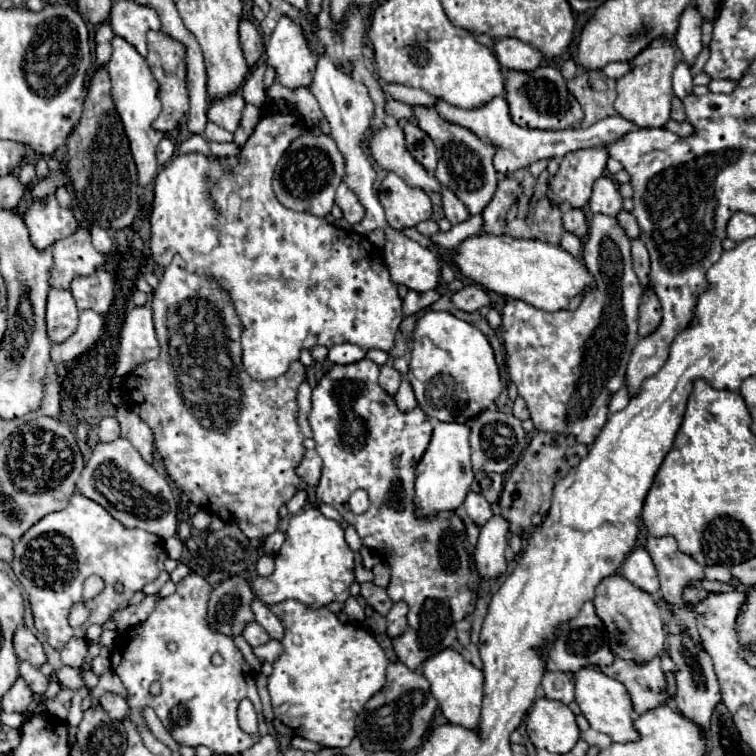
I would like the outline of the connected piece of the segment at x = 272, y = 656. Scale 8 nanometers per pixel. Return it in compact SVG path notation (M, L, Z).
M268 640L268 644L256 646L254 654L260 658L260 662L274 662L282 652L282 644L278 640Z

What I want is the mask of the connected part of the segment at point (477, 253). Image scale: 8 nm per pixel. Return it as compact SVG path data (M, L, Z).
M482 232L478 236L462 240L454 248L452 264L456 264L466 278L474 280L486 290L492 290L500 296L524 300L546 312L566 308L572 296L584 294L584 288L592 286L592 276L588 276L584 264L580 264L578 258L574 258L560 246L542 240L520 240L508 234L494 236Z

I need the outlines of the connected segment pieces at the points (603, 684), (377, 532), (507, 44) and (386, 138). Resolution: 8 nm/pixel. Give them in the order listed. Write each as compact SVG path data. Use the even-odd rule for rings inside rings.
M580 668L574 672L574 700L578 702L582 716L590 722L590 726L598 732L604 732L612 738L612 742L632 742L638 740L638 732L632 728L634 722L634 710L632 710L632 700L618 680L606 676L600 670L594 668Z
M368 358L346 366L334 364L312 390L312 408L308 412L308 424L314 432L316 452L324 462L322 478L316 488L316 502L334 506L346 522L352 522L356 526L364 546L374 550L380 556L380 560L384 560L390 566L392 578L386 592L392 602L406 602L410 608L408 630L400 638L394 638L392 644L398 658L408 668L418 670L428 656L456 642L454 624L472 612L476 568L472 564L470 552L466 550L464 522L456 512L438 512L426 518L416 516L414 470L418 460L424 456L428 448L432 436L432 424L422 408L400 412L392 394L388 394L378 384L378 372L380 366ZM356 488L366 490L370 496L370 508L360 516L352 514L352 510L348 508L348 498Z
M518 38L496 40L496 52L498 52L498 62L502 66L518 72L532 72L544 62L544 56L540 54L538 48Z
M386 124L384 128L374 130L368 138L368 148L382 170L398 174L408 186L424 188L424 192L440 192L438 180L412 160L404 144L404 132L398 124Z

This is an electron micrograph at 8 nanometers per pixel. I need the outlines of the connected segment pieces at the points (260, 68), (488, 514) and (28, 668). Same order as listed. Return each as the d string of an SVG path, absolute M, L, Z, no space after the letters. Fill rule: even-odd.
M260 62L252 72L250 76L246 78L244 86L242 86L242 96L248 104L254 104L258 108L264 106L264 100L266 100L266 92L264 92L264 84L262 84L262 76L264 76L264 70L266 70L266 64Z
M468 492L466 500L464 500L464 508L466 508L466 514L478 524L478 526L484 526L490 518L492 518L492 508L490 508L490 502L478 494L478 492Z
M22 662L20 664L20 676L28 682L28 686L32 688L34 694L44 694L46 688L48 688L48 678L38 670L34 668L30 662Z

